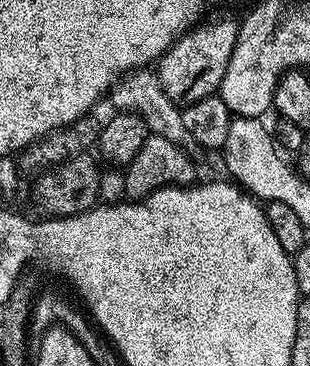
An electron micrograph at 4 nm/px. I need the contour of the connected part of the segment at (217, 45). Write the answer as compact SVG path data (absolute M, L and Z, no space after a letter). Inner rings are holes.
M236 17L212 18L202 20L192 30L185 31L155 63L155 73L163 92L167 92L169 99L175 103L211 98L221 89L231 52L235 52L239 22Z

